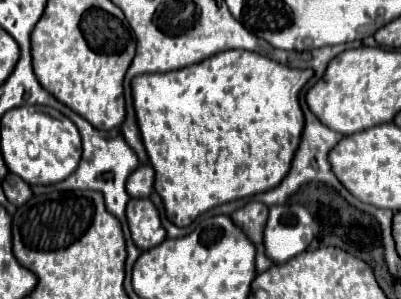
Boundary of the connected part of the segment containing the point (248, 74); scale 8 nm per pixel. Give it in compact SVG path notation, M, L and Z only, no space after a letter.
M224 50L182 70L142 74L132 80L138 126L150 164L156 170L154 188L164 200L170 222L188 226L200 214L216 206L272 190L284 180L304 130L298 96L312 76L314 70L290 68L256 52Z

